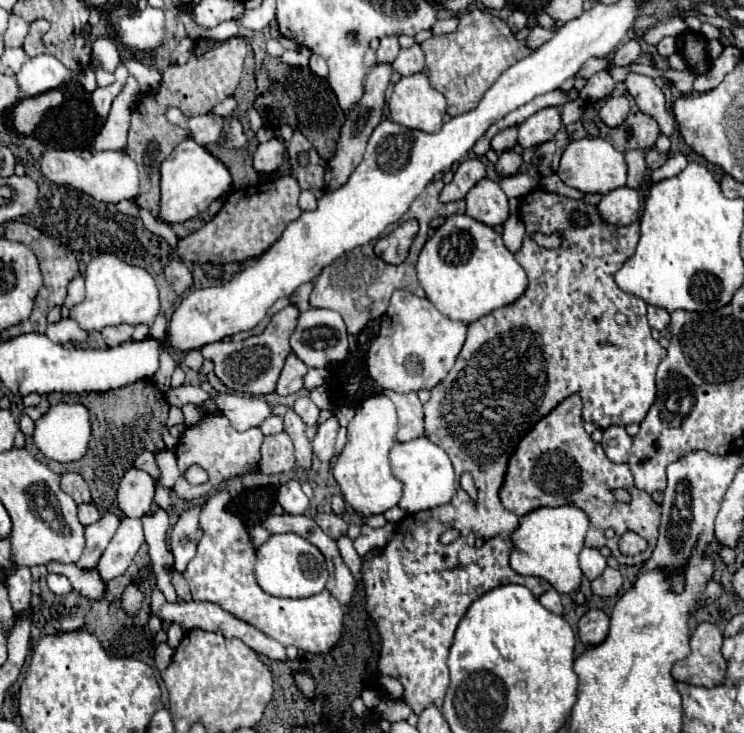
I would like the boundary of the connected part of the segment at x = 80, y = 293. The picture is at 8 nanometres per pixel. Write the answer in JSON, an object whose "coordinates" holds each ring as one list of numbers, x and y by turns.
{"coordinates":[[78,275,78,277,74,277,72,281,70,281,70,285,68,285,68,297,66,297,66,307,74,307,76,303,80,303,82,299,84,299,84,295,86,295,86,289,84,289,84,277,82,275]]}

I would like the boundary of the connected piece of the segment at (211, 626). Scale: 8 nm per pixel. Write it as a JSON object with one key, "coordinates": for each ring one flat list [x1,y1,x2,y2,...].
{"coordinates":[[158,587,152,589,152,595,150,595,150,609,156,617,164,619,164,621,176,621,184,627,184,631,192,631,192,629,204,629,204,631,212,631,212,633,220,633,222,637,226,639,242,639,250,649,254,649,256,653,260,655,266,655,268,659,276,659,276,661,286,661,286,651,284,647,276,641,276,639,270,639,266,633,258,631,254,625,230,615,228,611,224,611,222,607,214,605,214,603,208,603,208,601,190,601,190,603,168,603,162,595,162,591]]}

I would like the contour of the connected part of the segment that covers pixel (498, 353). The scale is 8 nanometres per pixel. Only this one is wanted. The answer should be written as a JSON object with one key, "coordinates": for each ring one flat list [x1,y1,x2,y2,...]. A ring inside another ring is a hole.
{"coordinates":[[536,187,534,191,530,191,528,195,524,195,520,199,520,217,526,225,526,239,524,239,524,245,522,249,514,255,516,261,522,265,522,269,526,271,528,275,528,287,524,291,522,297,518,297,514,303,506,305,506,307,500,307,484,317,480,317,478,321,470,323,468,325,468,339,456,359,456,365,452,367,452,371,444,377,444,381,440,381,430,393,430,401,424,403,424,417,426,417,426,437,434,443,438,443,452,459,452,465,454,465,454,471,456,471,456,495,450,499,450,503,446,505,440,505,440,507,434,507,434,509,428,509,428,511,420,511,420,513,414,513,414,515,406,515,398,529,394,531,394,537,390,539,390,543,382,549,382,555,374,555,370,561,364,561,364,585,366,585,366,611,368,615,372,617,372,621,376,623,376,629,382,637,382,651,380,651,380,661,378,661,378,669,382,675,390,675,394,679,398,679,402,685,404,685,404,701,412,707,412,711,416,715,420,715,428,705,436,705,436,707,442,707,444,703,444,695,446,695,446,689,448,689,448,683,450,683,450,677,448,677,448,651,450,651,450,645,452,645,452,639,454,639,454,633,456,633,456,627,460,623,460,619,464,617,464,613,468,611,468,607,478,599,482,597,484,593,488,593,490,589,496,589,498,585,506,585,506,583,518,583,518,585,524,585,528,587,534,597,540,597,548,587,550,583,540,579,540,577,526,577,526,575,518,575,516,571,510,569,508,565,508,553,512,549,512,541,510,541,510,533,518,527,518,515,510,513,502,503,500,503,500,497,498,497,498,491,502,487,502,479,504,479,504,471,506,471,506,465,508,465,508,457,512,455,512,451,516,449,520,437,526,435,526,431,532,429,532,425,542,419,544,415,548,415,562,399,566,399,570,393,580,393,582,401,584,401,584,409,582,409,582,419,584,421,590,421,594,423,596,427,600,429,606,429,610,425,630,425,630,423,642,423,642,419,646,417,650,405,654,403,654,395,656,395,656,385,654,385,654,377,656,377,656,369,660,365,660,361,666,357,666,349,656,341,652,339,650,335,650,325,646,321,646,303,636,297,636,295,630,295,626,291,622,291,616,283,614,283,614,275,616,271,626,263,626,259,630,259,630,255,634,255,634,249,636,249,636,243,638,243,638,237,640,237,640,225,638,223,632,223,628,227,616,227,616,225,610,225,606,223,600,213,598,213,598,207,596,205,588,205,586,201,574,201,574,199,568,199,568,197,562,197,558,193,548,193,540,187],[572,211,586,211,588,217,590,217,590,225,588,227,572,227,570,225,570,213],[556,231,560,231,564,235,564,241,558,249,544,249,540,245,536,245,532,241,532,233,544,233,544,235,552,235],[616,313,624,313,628,317,628,323,626,325,618,325,614,321],[464,471,470,471,472,477,474,477,474,483,476,483,476,489,478,489,478,499,472,501,468,497,468,493,460,487,460,475],[446,529,456,529,460,535,454,543,450,545,442,545,438,541,440,533,446,531]]}

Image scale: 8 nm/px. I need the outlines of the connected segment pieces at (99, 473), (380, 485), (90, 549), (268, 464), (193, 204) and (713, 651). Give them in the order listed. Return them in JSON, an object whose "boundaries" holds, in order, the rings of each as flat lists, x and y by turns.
{"boundaries":[[[138,381,118,391,108,391,108,393,84,393,84,395,50,393,48,401,50,405,82,403,90,411,92,439,90,439,90,447,86,455,74,463,62,465,60,469,56,469,56,473,66,473,66,471,82,473,82,477,90,485,94,505,98,507,110,507,116,503,118,481,124,475,124,471,134,465,140,453,144,451,160,453,166,449,162,441,162,431,166,427,170,405,154,381]],[[384,395,368,397,356,411,356,417,348,425,348,441,344,451,338,455,332,475,342,489,346,503,360,513,364,519,370,515,386,513,396,507,402,499,402,481,390,469,388,451,396,441,396,409,394,403]],[[104,513,102,519,98,523,92,523,88,527,84,527,84,537,86,537,86,547,82,557,78,559,78,567,82,567,84,571,90,571,96,567,102,551,106,549,106,545,110,543,112,535,116,533,120,525,120,519,112,513]],[[286,433,266,435,262,441,262,461,260,463,262,463,260,469,266,475,290,471,296,465,292,439]],[[194,137,184,139,172,151,172,155,162,163,160,175,162,175,160,177,160,189,162,189,160,219,166,223,182,223,186,219,196,217,198,213,206,211,206,207,220,195,224,195,232,185,230,169]],[[702,621,690,637,692,653,672,667,672,675,678,681,692,685,714,687,726,679,726,661,722,659,722,633,716,625]]]}

